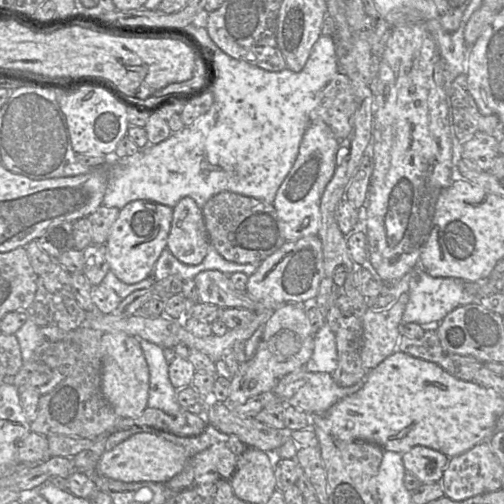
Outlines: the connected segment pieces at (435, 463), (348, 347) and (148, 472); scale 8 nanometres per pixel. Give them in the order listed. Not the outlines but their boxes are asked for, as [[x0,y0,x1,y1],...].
[[402,446,450,483],[325,305,368,387],[96,432,189,483]]

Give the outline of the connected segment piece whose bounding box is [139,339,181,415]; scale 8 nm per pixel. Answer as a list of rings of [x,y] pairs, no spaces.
[[[145,339],[139,340],[149,368],[148,407],[169,415],[178,414],[181,406],[177,400],[177,389],[169,379],[169,362],[165,358],[164,348]]]

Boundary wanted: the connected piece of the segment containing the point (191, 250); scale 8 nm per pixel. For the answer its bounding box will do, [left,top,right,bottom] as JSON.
[167,197,211,264]

